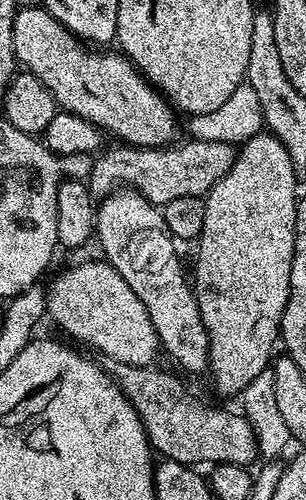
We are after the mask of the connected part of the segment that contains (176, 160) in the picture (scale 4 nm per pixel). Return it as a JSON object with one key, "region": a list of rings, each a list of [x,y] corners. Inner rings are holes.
{"region":[[[187,140],[181,146],[129,146],[116,144],[113,150],[105,149],[92,164],[92,171],[86,179],[93,198],[103,200],[117,188],[136,190],[146,201],[162,208],[170,200],[182,196],[204,198],[212,191],[214,184],[230,172],[238,150],[231,142],[202,142]]]}

